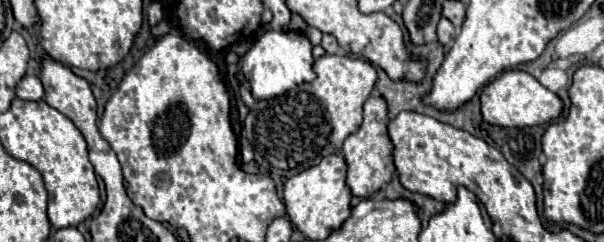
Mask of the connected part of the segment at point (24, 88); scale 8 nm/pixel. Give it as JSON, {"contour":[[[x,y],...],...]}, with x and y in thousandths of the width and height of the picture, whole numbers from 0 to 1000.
{"contour":[[[43,306],[26,355],[26,397],[36,405],[36,413],[66,413],[66,405],[73,405],[73,364],[70,364],[63,314]]]}

